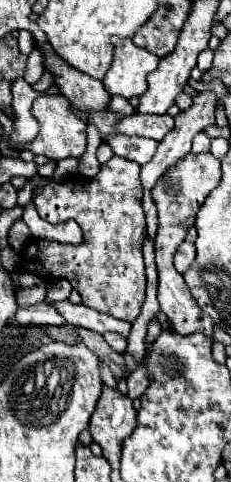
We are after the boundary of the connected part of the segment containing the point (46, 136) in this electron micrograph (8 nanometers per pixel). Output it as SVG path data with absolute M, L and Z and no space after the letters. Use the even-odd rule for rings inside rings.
M40 95L32 105L32 115L40 123L40 133L28 145L20 145L16 151L32 151L34 155L46 155L60 161L66 157L80 157L86 149L86 123L70 111L70 103L64 95Z

